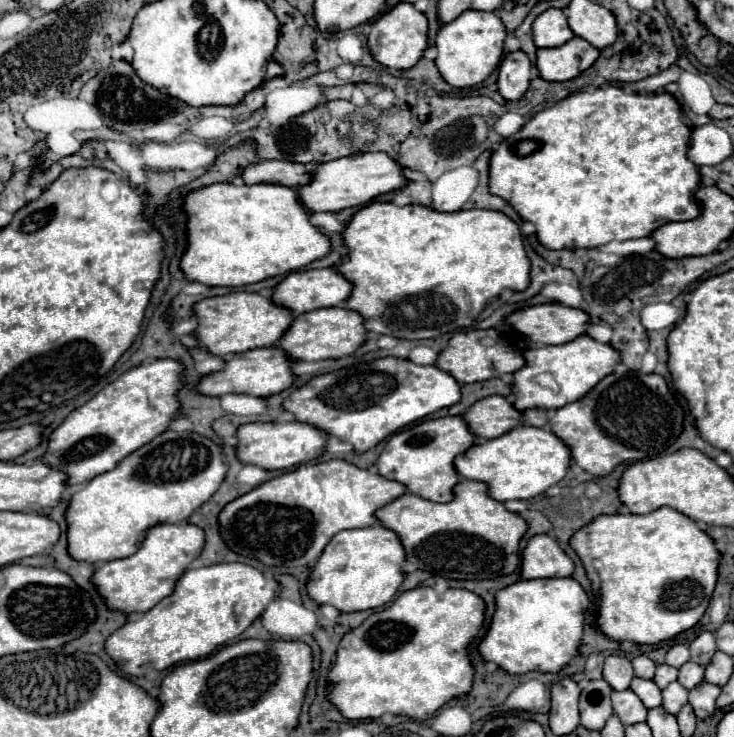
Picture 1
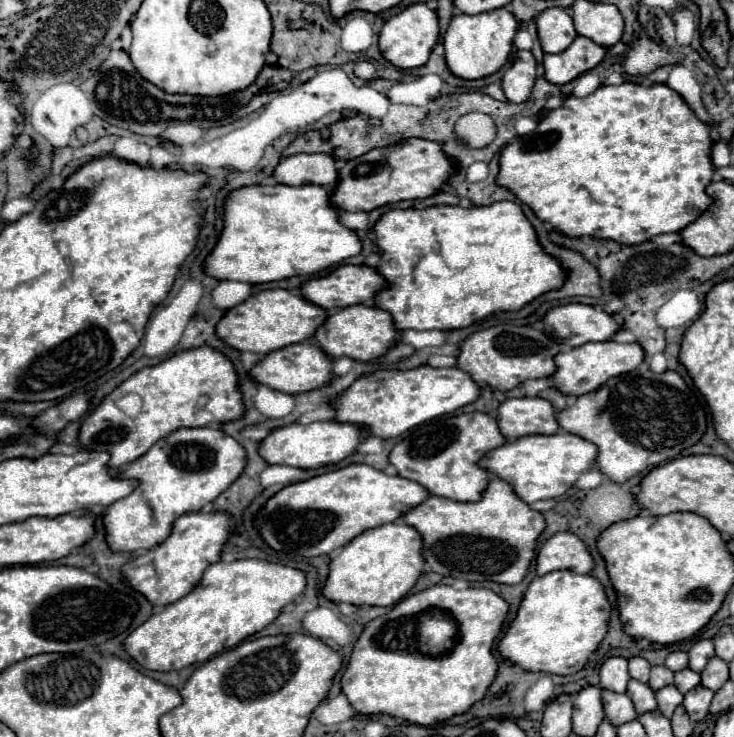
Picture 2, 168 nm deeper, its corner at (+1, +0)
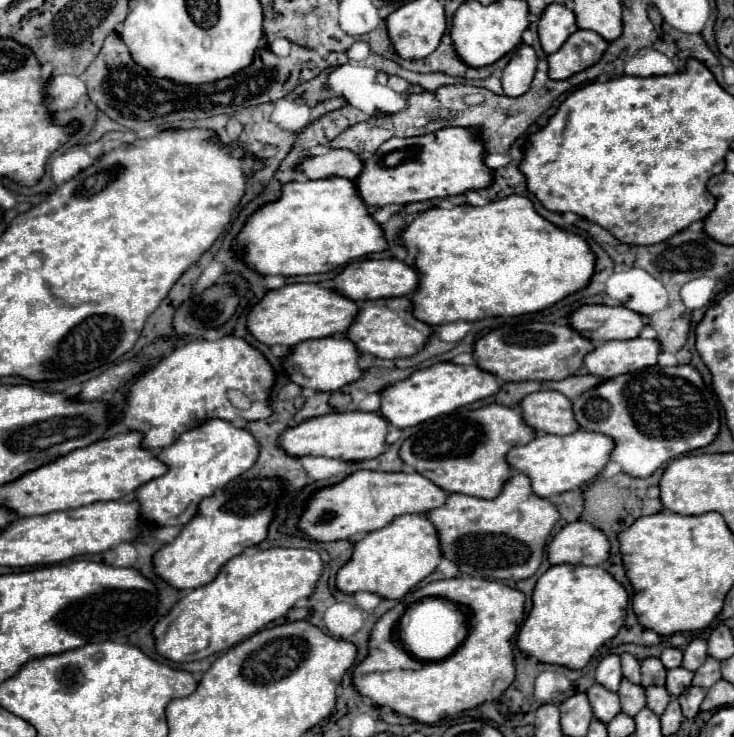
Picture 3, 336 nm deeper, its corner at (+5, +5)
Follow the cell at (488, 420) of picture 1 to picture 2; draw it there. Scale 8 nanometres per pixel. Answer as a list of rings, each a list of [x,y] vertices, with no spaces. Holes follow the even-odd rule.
[[[511,398],[505,400],[497,416],[499,428],[507,440],[531,434],[557,434],[559,424],[555,408],[545,398]]]

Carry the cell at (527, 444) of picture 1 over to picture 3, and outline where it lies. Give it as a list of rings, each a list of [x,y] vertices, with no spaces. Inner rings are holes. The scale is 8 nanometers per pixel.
[[[575,431],[569,435],[537,435],[533,441],[527,445],[511,447],[507,453],[507,463],[511,469],[527,475],[531,479],[533,493],[539,497],[551,497],[559,495],[565,491],[579,489],[587,481],[593,481],[605,463],[609,461],[609,455],[613,451],[613,439],[603,435],[603,433],[593,433],[593,431]]]

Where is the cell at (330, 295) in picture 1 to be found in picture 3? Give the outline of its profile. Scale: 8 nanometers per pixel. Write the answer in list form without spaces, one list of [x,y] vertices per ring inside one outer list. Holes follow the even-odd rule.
[[[363,259],[363,261],[351,261],[349,265],[345,265],[343,271],[333,279],[333,283],[337,293],[345,295],[355,303],[361,303],[367,299],[411,295],[417,289],[417,273],[413,267],[405,265],[399,259]]]

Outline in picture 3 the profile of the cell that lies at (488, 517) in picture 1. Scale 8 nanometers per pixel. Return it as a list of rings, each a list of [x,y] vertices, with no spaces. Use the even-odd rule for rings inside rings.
[[[517,473],[505,481],[495,499],[451,493],[445,505],[427,511],[425,517],[437,527],[441,557],[457,563],[461,575],[519,581],[537,571],[547,537],[559,513],[555,505],[531,491],[527,475]]]

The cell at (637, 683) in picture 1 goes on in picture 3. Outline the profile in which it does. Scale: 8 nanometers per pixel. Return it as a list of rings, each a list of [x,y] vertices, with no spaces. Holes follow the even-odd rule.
[[[623,679],[621,681],[621,687],[619,687],[619,699],[621,699],[621,709],[625,715],[637,715],[637,711],[641,711],[645,705],[647,705],[647,699],[645,699],[645,689],[641,685],[635,685],[631,683],[629,679]]]

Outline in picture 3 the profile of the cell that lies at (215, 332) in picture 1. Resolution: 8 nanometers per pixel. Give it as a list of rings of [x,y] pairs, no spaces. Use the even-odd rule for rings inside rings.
[[[293,283],[267,291],[247,315],[249,333],[265,345],[297,345],[307,339],[321,339],[335,333],[345,333],[357,315],[357,305],[333,289],[315,283]]]

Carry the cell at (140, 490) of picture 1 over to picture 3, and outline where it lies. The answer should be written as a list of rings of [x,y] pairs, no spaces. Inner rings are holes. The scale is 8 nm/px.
[[[209,419],[199,427],[193,427],[177,439],[177,443],[161,449],[157,459],[167,465],[167,473],[151,479],[135,491],[135,499],[141,505],[141,519],[157,527],[183,527],[197,513],[201,499],[211,497],[217,489],[225,487],[231,479],[239,477],[257,461],[259,447],[253,435],[245,429],[233,427],[223,419]]]

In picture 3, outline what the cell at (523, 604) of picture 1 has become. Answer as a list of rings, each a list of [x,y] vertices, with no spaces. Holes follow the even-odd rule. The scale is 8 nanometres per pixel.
[[[569,563],[553,565],[535,583],[533,607],[517,631],[517,647],[541,663],[563,665],[569,669],[583,669],[593,657],[593,653],[619,631],[619,627],[625,621],[627,603],[629,603],[627,591],[601,567],[583,567],[583,565],[575,567]]]

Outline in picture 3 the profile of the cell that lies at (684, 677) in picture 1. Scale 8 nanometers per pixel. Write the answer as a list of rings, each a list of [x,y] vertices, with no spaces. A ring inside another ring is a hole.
[[[677,667],[677,669],[671,669],[667,673],[665,687],[667,687],[667,691],[671,695],[681,695],[687,687],[691,687],[691,679],[693,679],[693,673],[691,671],[687,671],[683,667]]]

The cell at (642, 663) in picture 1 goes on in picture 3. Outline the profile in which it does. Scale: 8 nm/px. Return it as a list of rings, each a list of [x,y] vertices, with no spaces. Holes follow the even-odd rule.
[[[623,653],[621,655],[621,667],[623,667],[623,675],[631,683],[639,683],[641,681],[641,663],[631,653]]]

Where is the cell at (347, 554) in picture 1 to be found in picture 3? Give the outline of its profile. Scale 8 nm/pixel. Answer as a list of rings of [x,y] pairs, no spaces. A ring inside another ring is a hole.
[[[399,515],[389,525],[367,533],[361,541],[357,541],[353,545],[351,559],[337,571],[335,585],[343,593],[367,591],[367,593],[375,593],[383,599],[403,599],[421,579],[425,579],[429,573],[435,571],[439,559],[441,559],[439,537],[437,537],[437,531],[431,525],[431,521],[427,521],[425,515]]]

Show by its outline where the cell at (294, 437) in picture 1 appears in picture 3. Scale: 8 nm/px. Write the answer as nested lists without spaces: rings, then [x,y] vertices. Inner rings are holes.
[[[347,411],[347,413],[331,413],[321,417],[311,417],[301,421],[299,425],[291,427],[281,435],[281,447],[289,451],[289,455],[315,455],[327,459],[341,459],[341,461],[361,461],[373,459],[385,451],[385,435],[389,423],[379,413],[365,413],[365,411]]]

